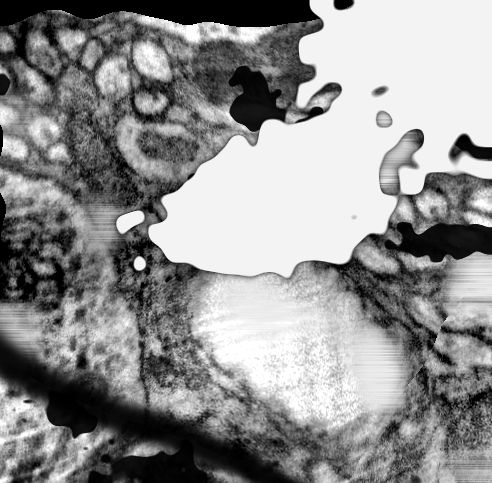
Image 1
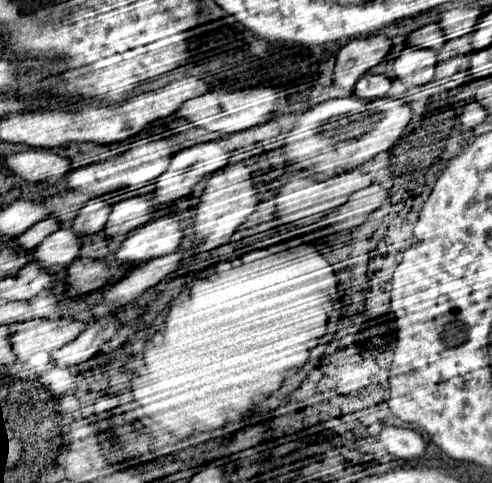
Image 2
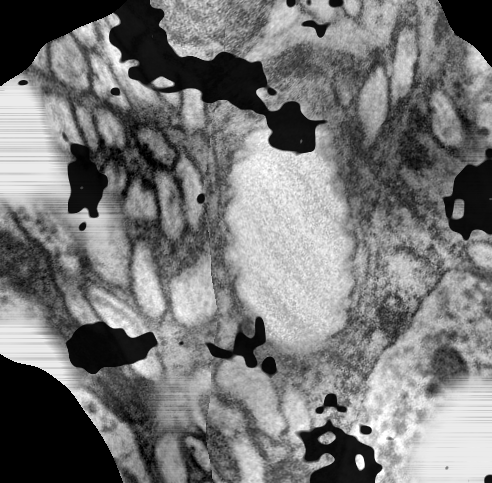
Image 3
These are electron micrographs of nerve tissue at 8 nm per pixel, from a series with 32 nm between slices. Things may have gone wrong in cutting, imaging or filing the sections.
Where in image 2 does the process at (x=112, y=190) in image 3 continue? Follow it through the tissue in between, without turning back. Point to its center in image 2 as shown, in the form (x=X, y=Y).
(x=93, y=218)

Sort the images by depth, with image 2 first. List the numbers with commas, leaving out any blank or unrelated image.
2, 3, 1

